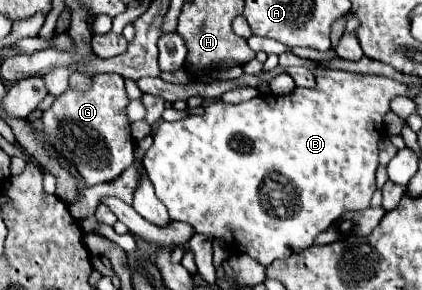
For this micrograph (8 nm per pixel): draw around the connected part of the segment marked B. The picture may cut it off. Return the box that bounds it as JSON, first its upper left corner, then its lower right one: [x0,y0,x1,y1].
[144,70,406,266]

